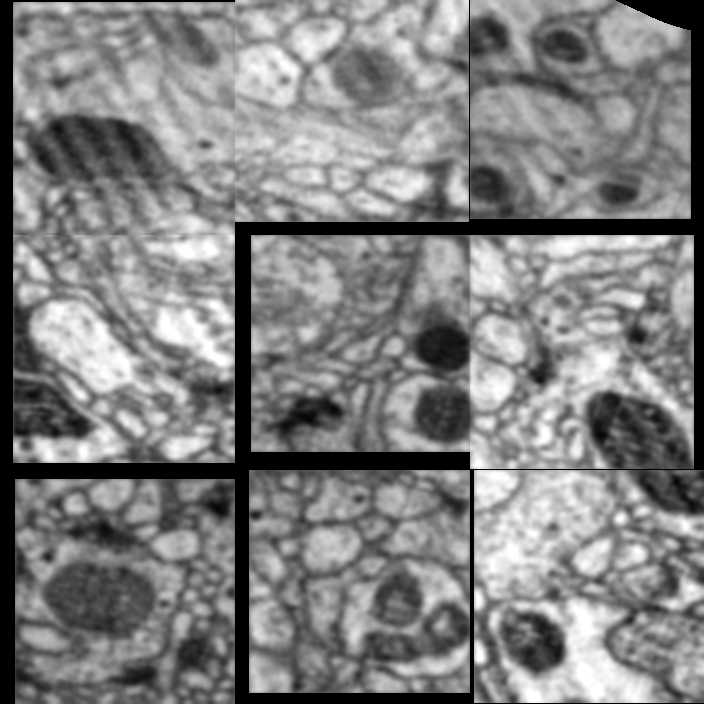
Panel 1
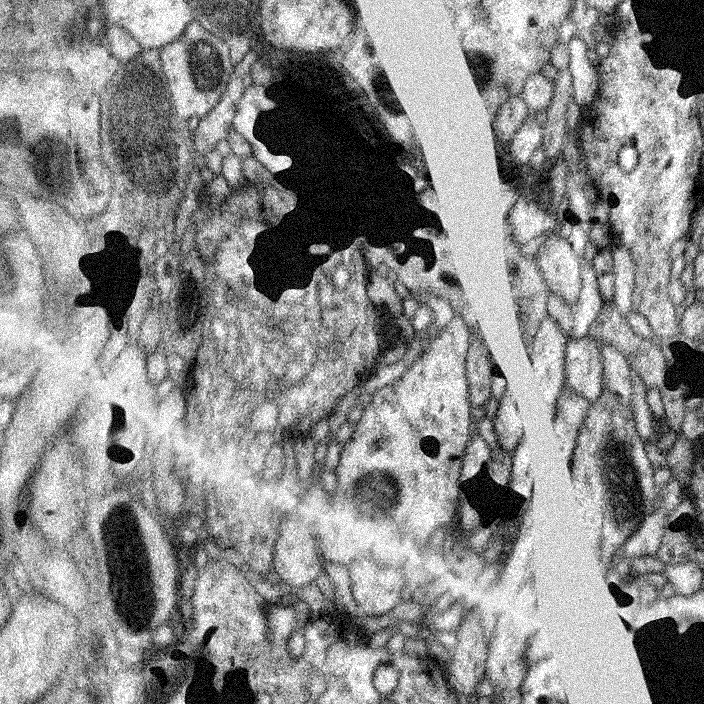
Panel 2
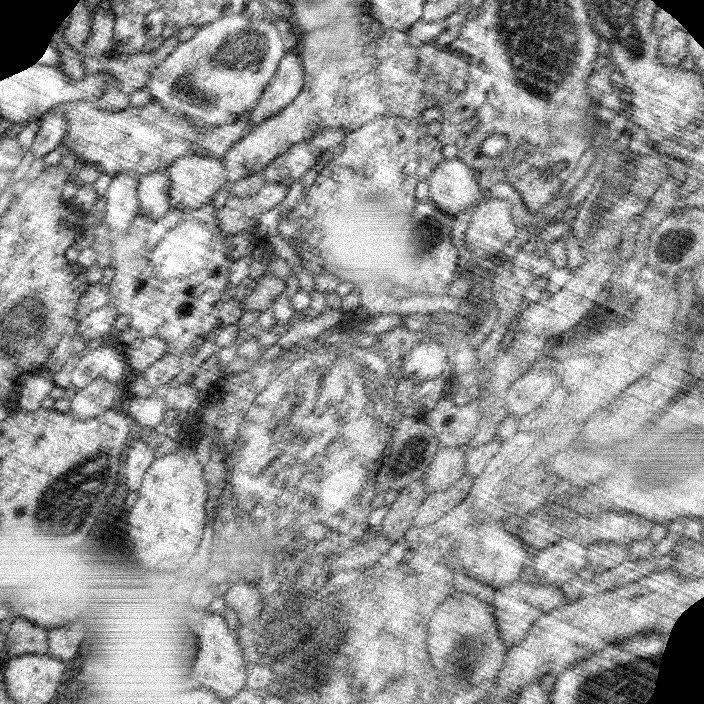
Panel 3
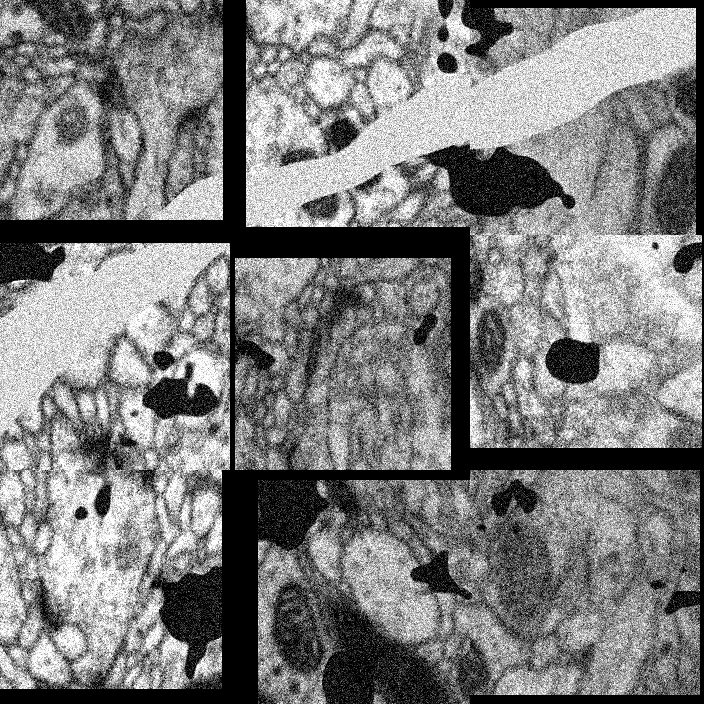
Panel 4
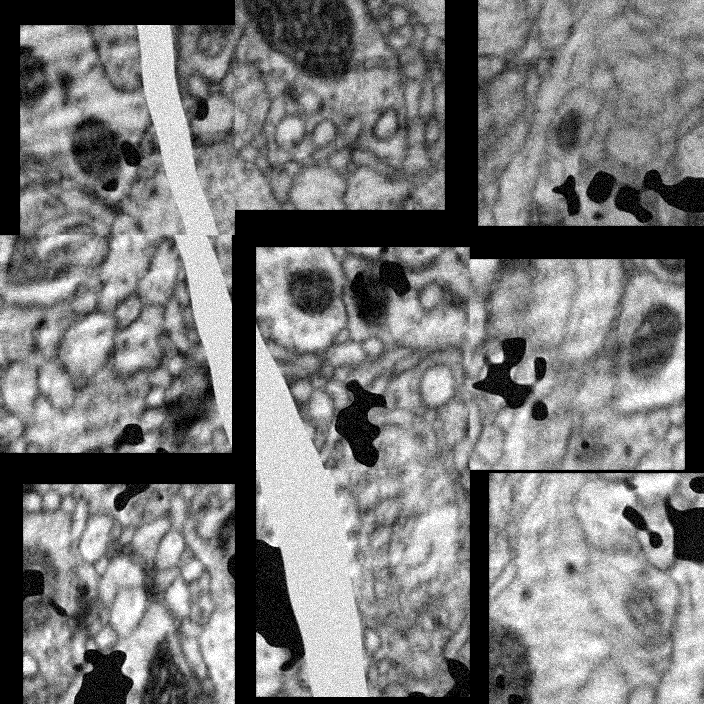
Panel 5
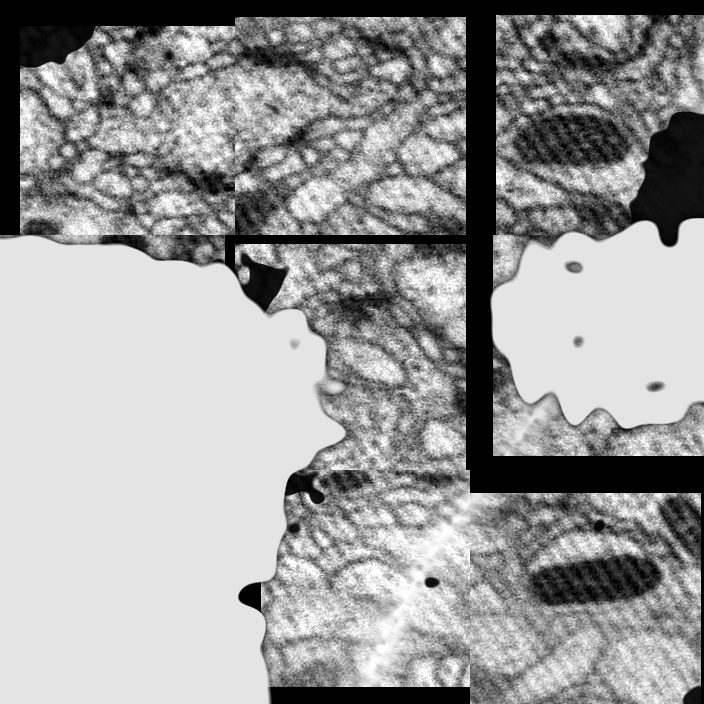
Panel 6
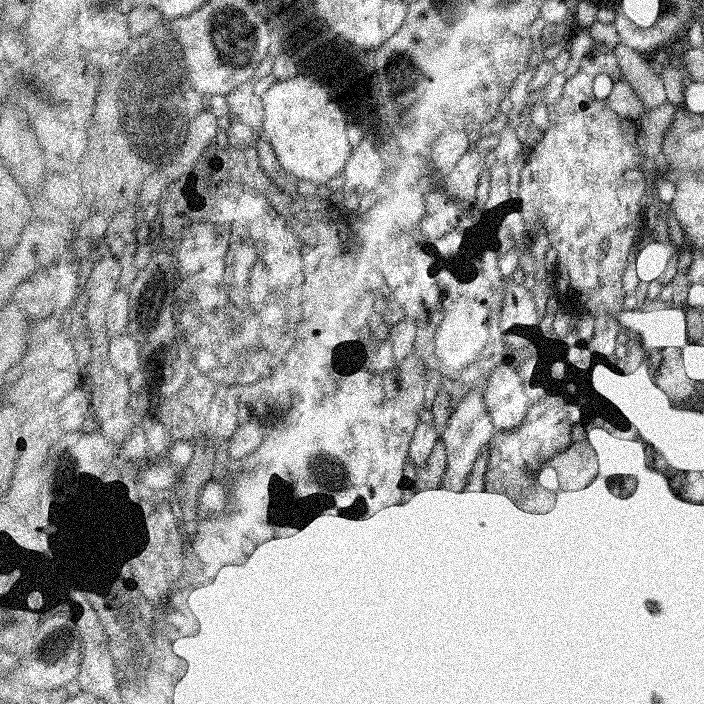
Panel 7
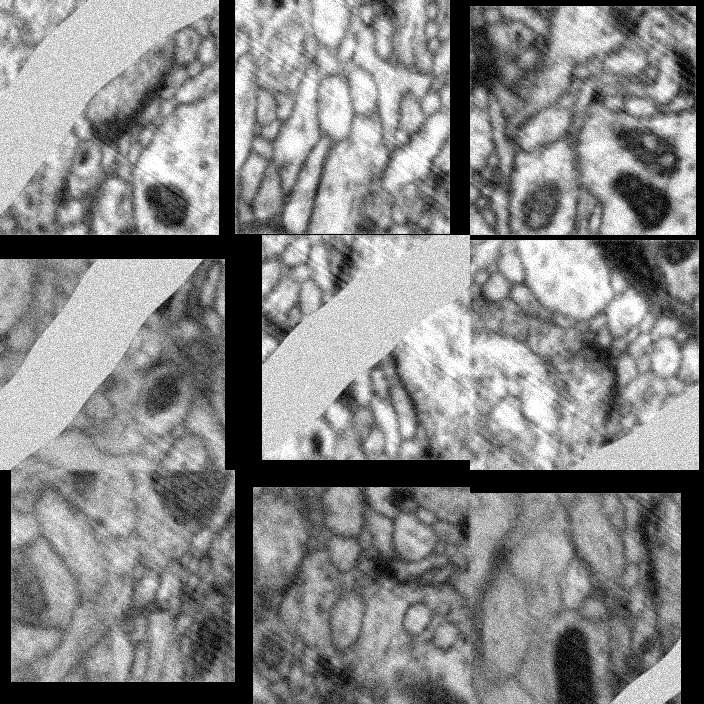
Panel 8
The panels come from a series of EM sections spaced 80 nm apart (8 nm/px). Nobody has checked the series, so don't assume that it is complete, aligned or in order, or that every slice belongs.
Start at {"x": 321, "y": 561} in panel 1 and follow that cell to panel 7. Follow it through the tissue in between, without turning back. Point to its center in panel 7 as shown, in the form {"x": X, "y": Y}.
{"x": 506, "y": 396}

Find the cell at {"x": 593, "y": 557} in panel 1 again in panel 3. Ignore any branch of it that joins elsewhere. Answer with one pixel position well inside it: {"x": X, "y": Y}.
{"x": 393, "y": 7}

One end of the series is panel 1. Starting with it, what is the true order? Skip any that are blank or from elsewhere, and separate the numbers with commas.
1, 5, 3, 4, 7, 8, 2, 6

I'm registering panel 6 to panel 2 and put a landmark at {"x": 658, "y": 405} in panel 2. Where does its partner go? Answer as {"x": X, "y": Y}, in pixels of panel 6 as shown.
{"x": 501, "y": 90}

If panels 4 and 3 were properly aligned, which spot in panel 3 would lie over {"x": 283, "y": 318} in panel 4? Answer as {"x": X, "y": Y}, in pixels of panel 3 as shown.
{"x": 308, "y": 273}

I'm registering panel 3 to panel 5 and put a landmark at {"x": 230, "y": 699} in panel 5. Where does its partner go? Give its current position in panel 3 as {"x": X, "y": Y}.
{"x": 143, "y": 528}

